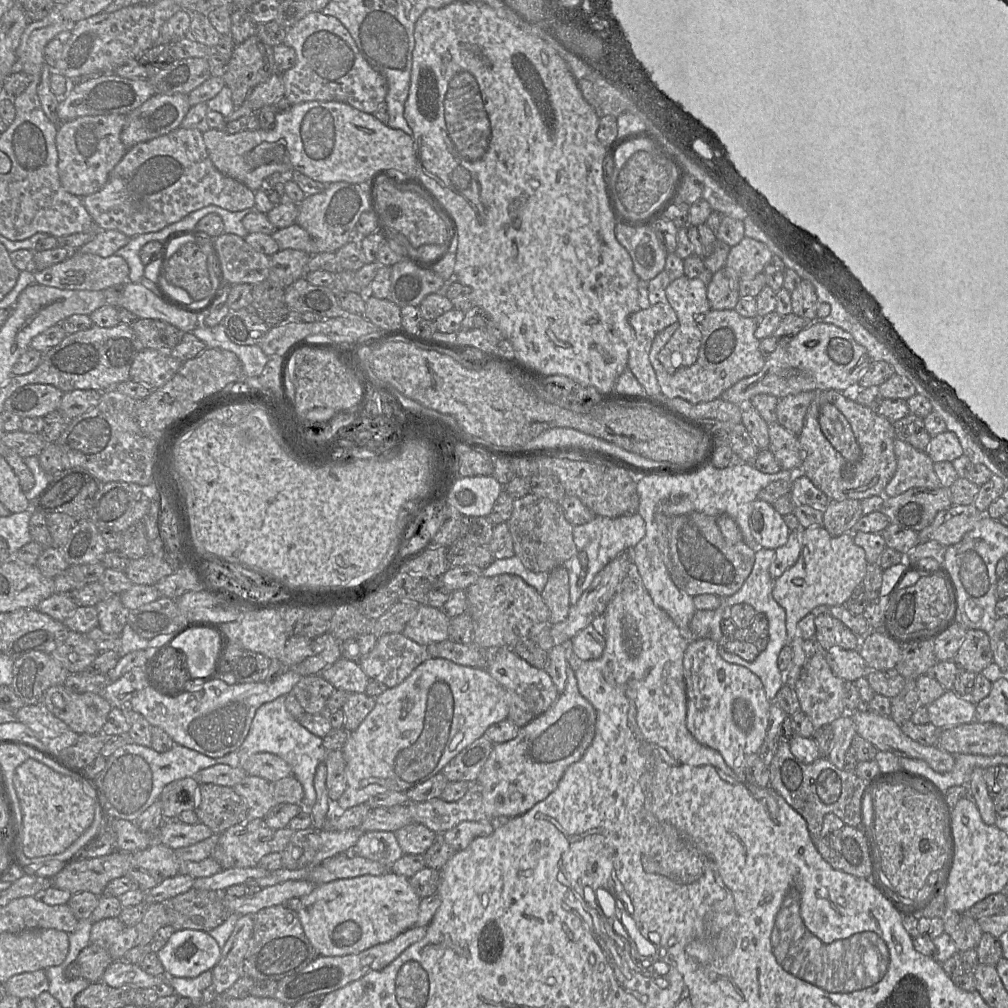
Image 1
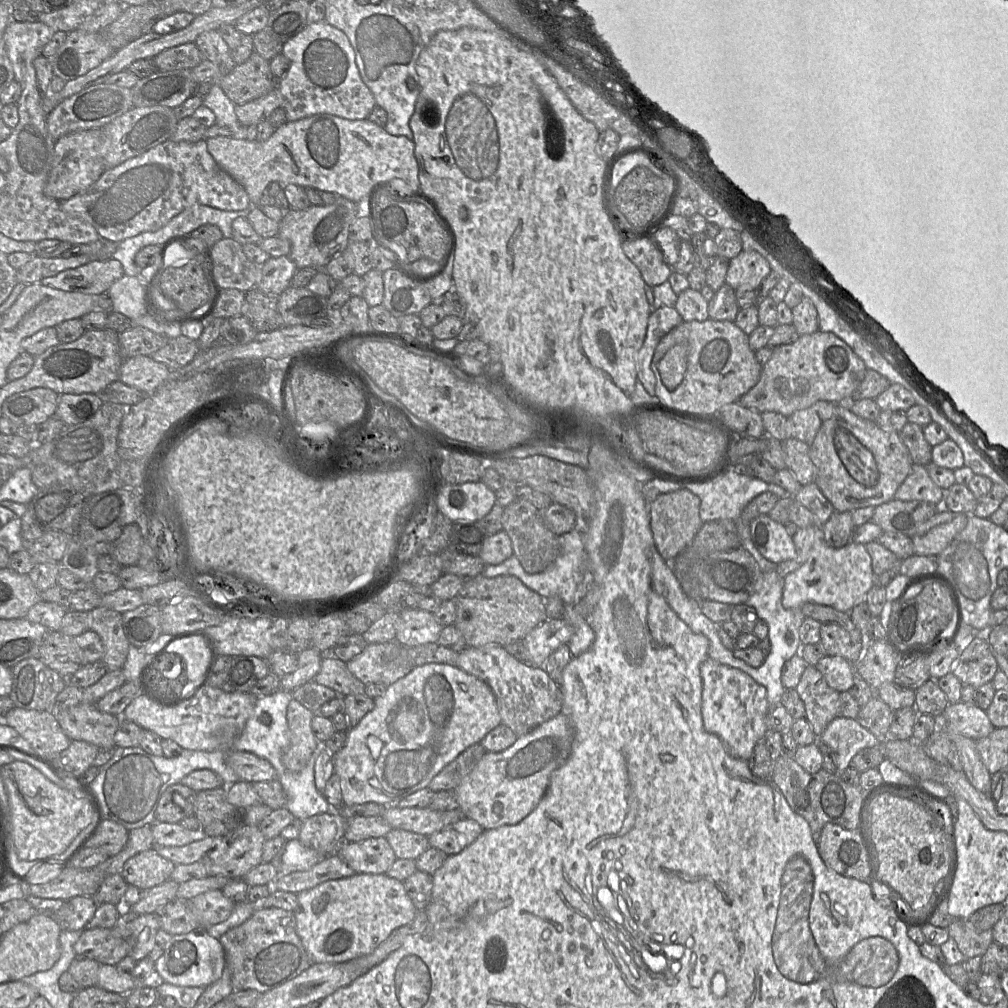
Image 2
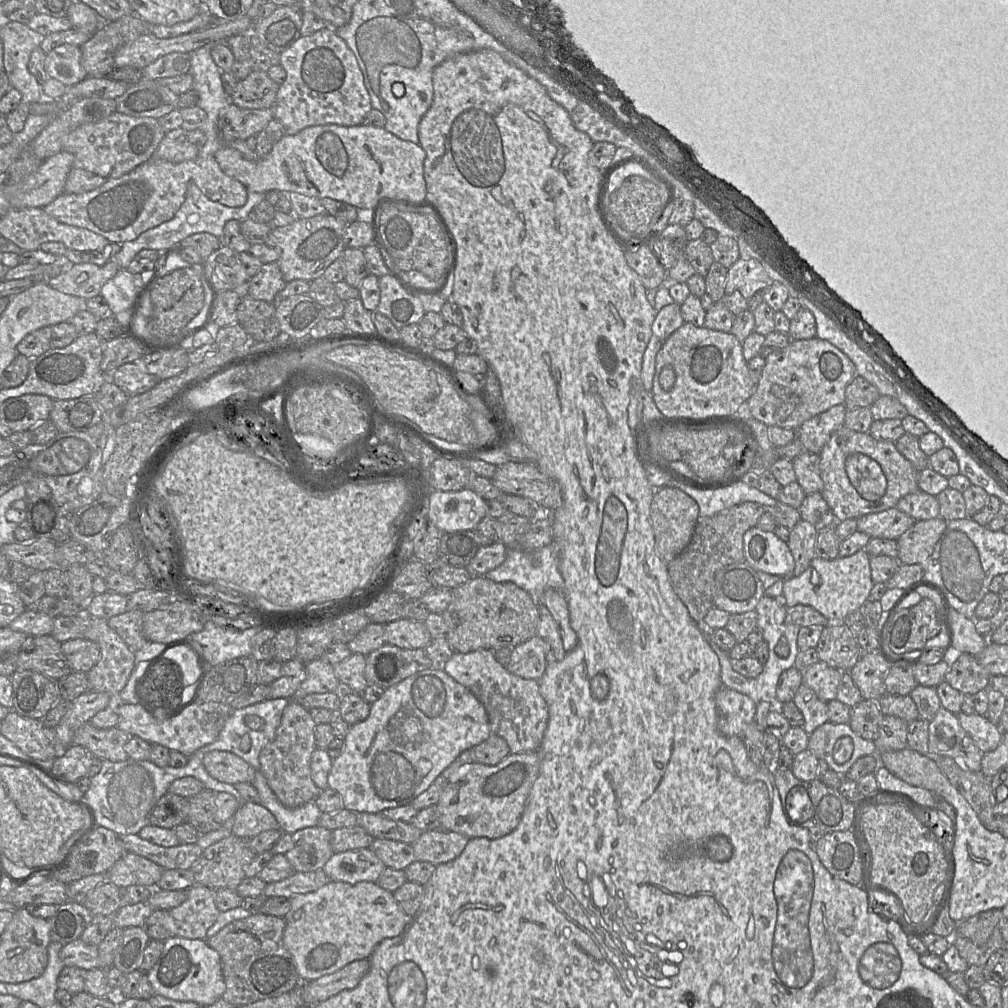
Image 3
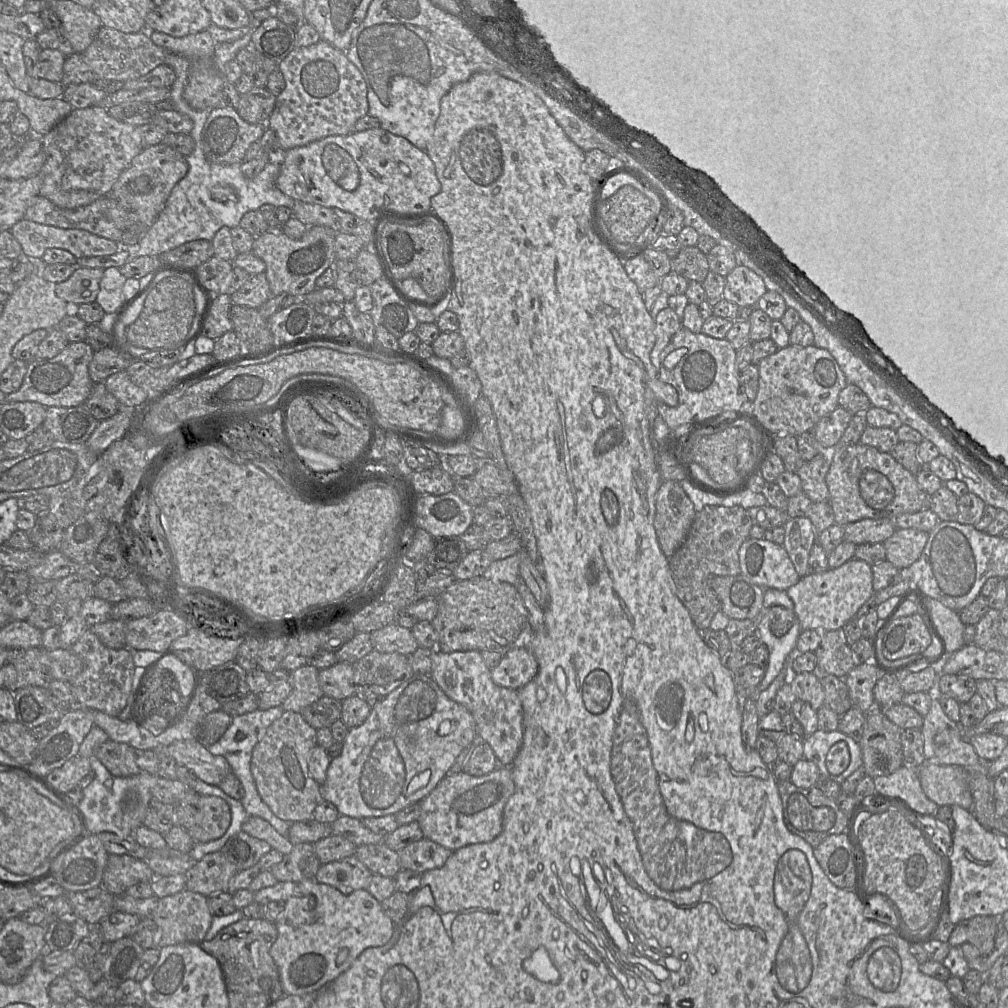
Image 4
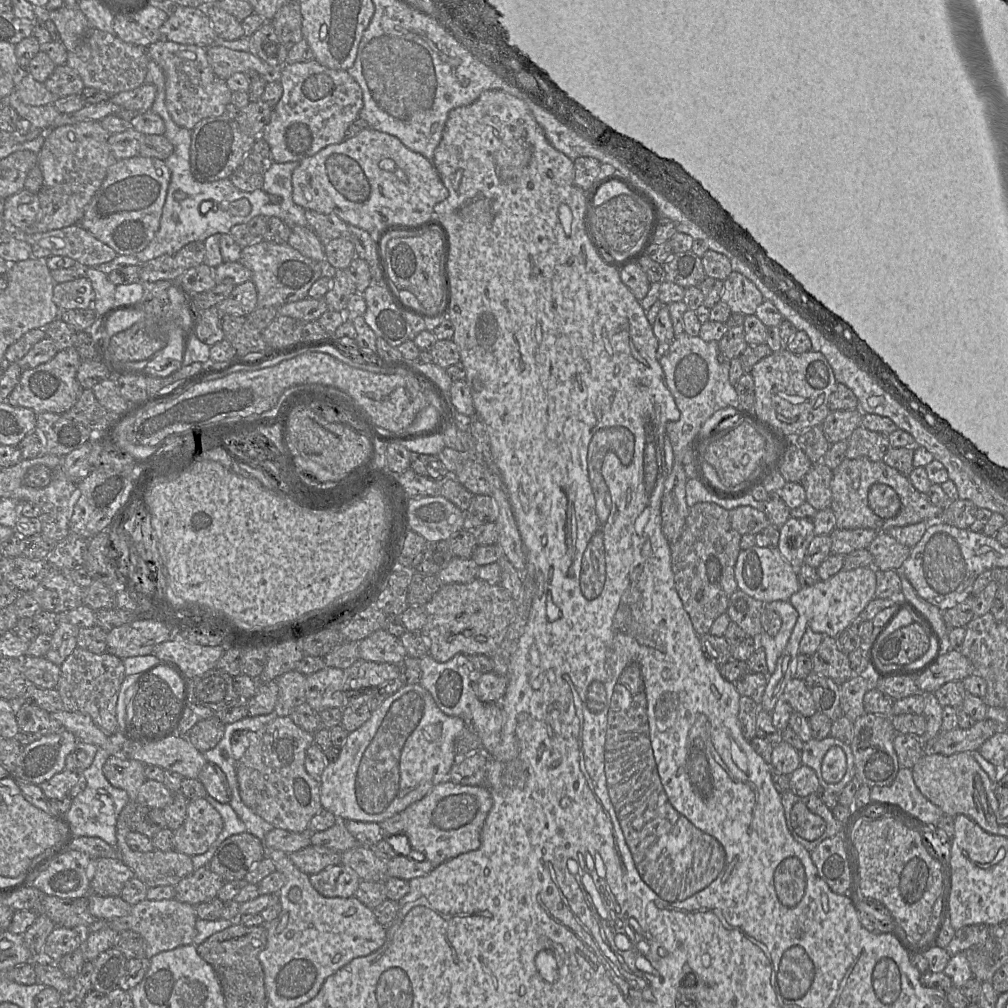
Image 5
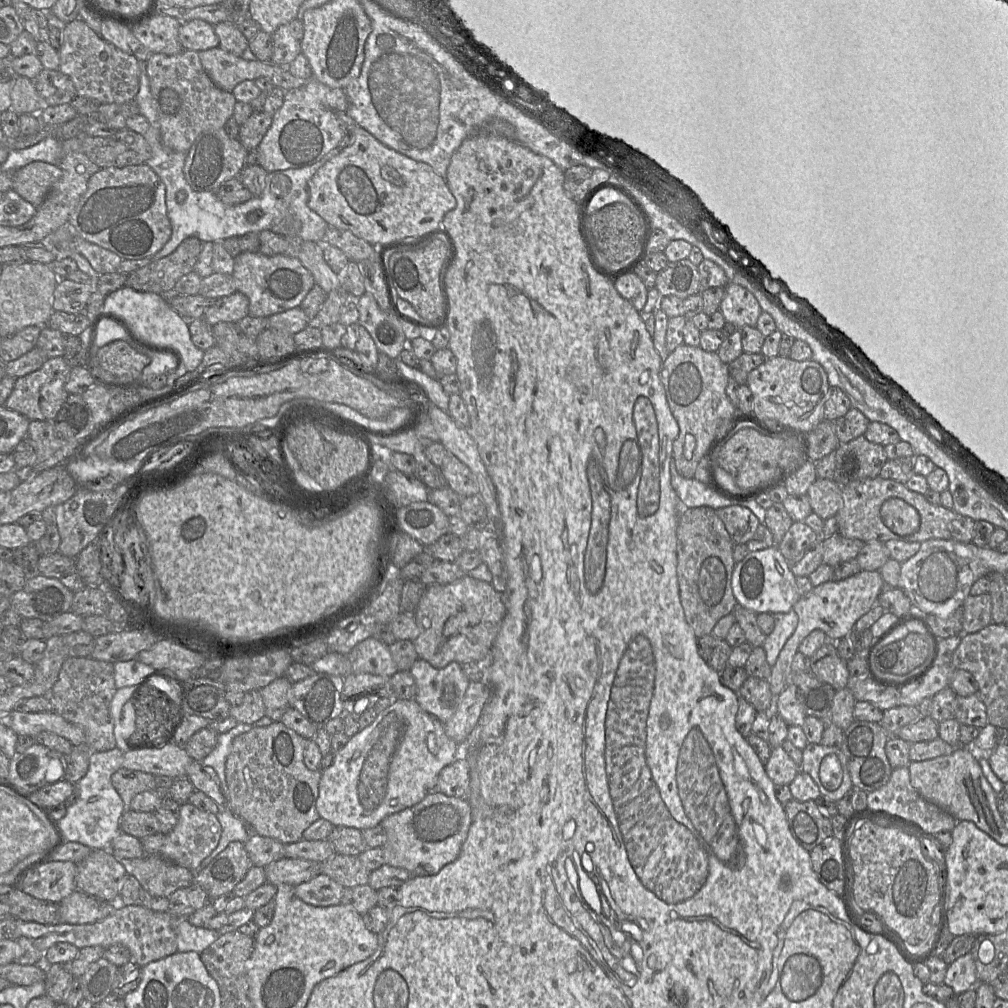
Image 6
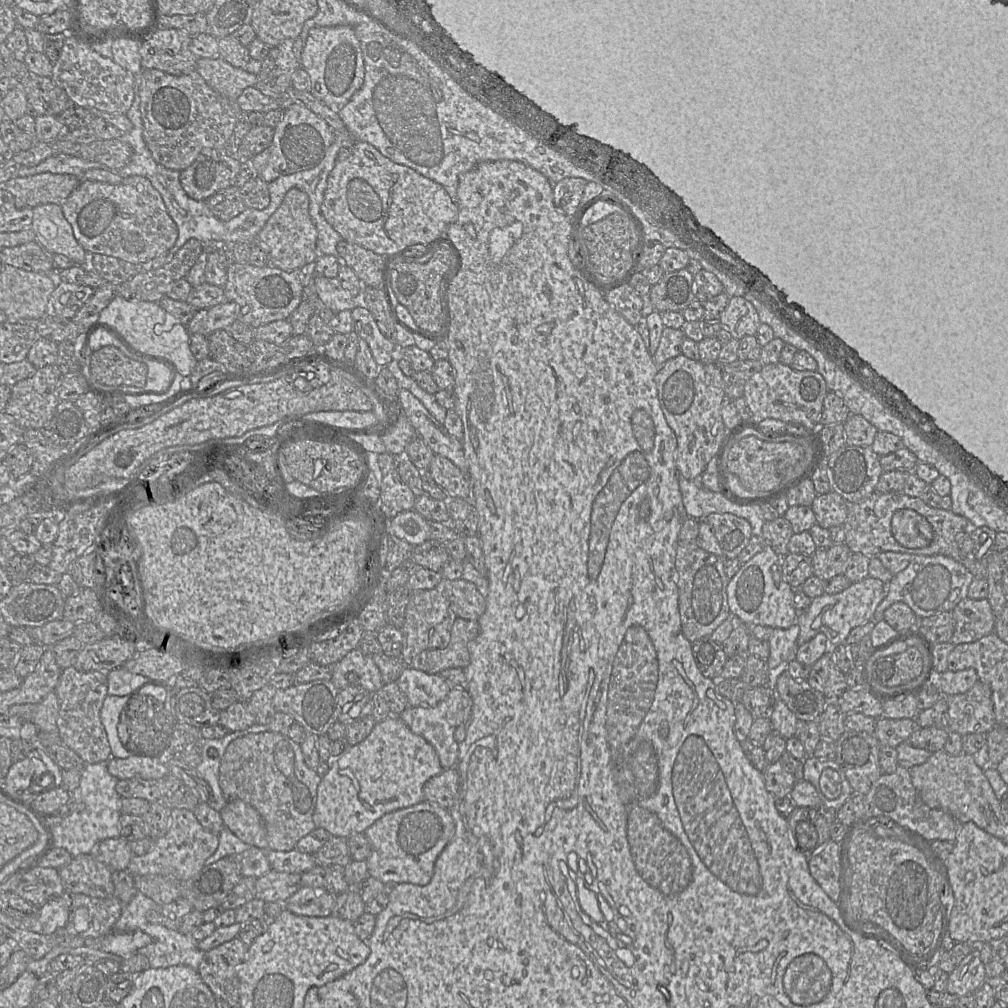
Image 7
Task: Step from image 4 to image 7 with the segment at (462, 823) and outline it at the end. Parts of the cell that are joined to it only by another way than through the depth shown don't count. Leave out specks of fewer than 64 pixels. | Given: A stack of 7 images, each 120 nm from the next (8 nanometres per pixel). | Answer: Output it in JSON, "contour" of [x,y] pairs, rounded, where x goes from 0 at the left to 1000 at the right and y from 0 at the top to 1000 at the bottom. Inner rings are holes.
{"contour":[[[423,794],[381,808],[361,825],[368,836],[368,847],[363,852],[366,869],[384,879],[395,876],[409,876],[417,879],[425,877],[430,869],[432,854],[449,830],[450,825],[451,818],[445,804]]]}

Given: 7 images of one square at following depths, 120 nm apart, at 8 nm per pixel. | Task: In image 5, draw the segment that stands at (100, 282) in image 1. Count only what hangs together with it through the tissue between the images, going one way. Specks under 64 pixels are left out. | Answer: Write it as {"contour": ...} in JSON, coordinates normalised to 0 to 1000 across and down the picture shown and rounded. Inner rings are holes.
{"contour":[[[81,273],[72,279],[55,281],[53,298],[60,308],[92,305],[94,291],[89,278]]]}

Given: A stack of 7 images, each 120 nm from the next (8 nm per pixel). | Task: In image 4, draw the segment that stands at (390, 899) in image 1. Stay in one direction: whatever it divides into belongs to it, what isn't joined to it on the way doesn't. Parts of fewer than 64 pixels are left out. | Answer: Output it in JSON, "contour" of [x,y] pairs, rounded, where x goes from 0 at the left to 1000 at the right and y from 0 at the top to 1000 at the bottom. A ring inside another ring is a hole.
{"contour":[[[301,872],[295,876],[294,887],[283,894],[282,903],[274,912],[273,918],[276,924],[276,929],[268,940],[268,947],[277,962],[282,987],[300,987],[313,984],[320,980],[322,977],[334,970],[338,965],[342,964],[362,941],[366,939],[378,938],[384,936],[388,932],[392,922],[392,916],[382,907],[378,896],[373,893],[363,882],[355,882],[346,887],[341,887],[327,878],[314,875],[313,872]]]}

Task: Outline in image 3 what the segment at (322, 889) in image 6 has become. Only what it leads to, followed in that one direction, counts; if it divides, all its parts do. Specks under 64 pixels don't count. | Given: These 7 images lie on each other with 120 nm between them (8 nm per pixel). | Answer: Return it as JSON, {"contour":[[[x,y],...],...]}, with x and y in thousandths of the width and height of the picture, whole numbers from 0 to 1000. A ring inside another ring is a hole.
{"contour":[[[364,840],[331,846],[319,863],[328,874],[352,877],[373,875],[382,861],[382,857]]]}

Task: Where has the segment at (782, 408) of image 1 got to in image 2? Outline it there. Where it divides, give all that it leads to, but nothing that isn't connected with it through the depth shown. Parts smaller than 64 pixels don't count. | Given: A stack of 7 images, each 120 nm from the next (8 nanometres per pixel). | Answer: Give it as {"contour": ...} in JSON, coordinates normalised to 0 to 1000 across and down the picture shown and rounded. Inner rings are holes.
{"contour":[[[812,398],[804,404],[788,409],[781,414],[783,434],[804,441],[817,418],[824,415],[831,400]]]}

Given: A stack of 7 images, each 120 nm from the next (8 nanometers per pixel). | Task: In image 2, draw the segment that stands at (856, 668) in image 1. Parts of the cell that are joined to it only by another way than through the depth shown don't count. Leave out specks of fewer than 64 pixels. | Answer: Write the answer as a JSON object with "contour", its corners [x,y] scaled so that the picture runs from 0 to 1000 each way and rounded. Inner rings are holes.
{"contour":[[[818,650],[809,662],[827,685],[834,688],[845,682],[848,669],[847,659],[838,653]]]}

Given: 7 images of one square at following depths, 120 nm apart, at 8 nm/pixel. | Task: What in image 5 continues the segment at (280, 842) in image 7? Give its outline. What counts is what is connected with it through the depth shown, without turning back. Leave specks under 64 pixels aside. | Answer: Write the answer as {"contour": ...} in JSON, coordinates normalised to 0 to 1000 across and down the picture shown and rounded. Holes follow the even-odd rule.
{"contour":[[[276,710],[272,715],[260,720],[257,724],[246,725],[245,731],[247,733],[247,740],[242,749],[234,758],[235,776],[240,796],[253,808],[261,812],[266,816],[270,817],[272,821],[283,822],[294,826],[303,824],[306,821],[311,810],[319,803],[317,794],[317,775],[312,773],[303,762],[304,745],[307,740],[312,737],[312,729],[294,719],[288,710]]]}

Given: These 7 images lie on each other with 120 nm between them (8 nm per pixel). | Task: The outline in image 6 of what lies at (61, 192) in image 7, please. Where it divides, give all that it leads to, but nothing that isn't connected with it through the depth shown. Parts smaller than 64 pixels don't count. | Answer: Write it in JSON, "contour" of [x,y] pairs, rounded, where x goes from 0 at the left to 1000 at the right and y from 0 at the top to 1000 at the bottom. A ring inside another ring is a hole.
{"contour":[[[35,160],[14,171],[12,188],[38,206],[61,175],[59,165]]]}

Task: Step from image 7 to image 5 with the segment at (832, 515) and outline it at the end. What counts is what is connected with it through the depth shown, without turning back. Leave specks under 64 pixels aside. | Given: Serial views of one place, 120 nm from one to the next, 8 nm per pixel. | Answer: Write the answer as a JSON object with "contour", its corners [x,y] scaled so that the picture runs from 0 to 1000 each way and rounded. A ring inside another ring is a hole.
{"contour":[[[816,458],[806,459],[804,466],[794,477],[800,489],[800,497],[811,507],[823,503],[823,478],[825,466]]]}

